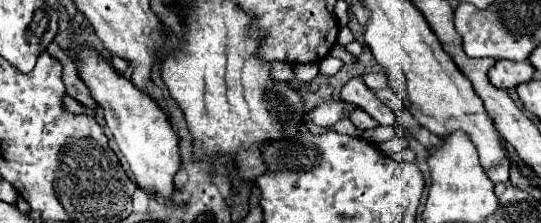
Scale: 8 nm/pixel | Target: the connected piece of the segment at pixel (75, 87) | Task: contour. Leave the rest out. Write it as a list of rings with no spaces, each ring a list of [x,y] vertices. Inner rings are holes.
[[[51,43],[51,45],[47,47],[47,51],[49,51],[53,57],[57,57],[57,59],[61,61],[61,65],[63,65],[63,83],[65,83],[65,87],[67,87],[67,95],[75,97],[75,99],[81,101],[85,107],[93,107],[93,105],[95,105],[95,99],[91,97],[87,85],[85,85],[83,79],[79,77],[77,67],[75,67],[75,61],[73,61],[57,43]]]

